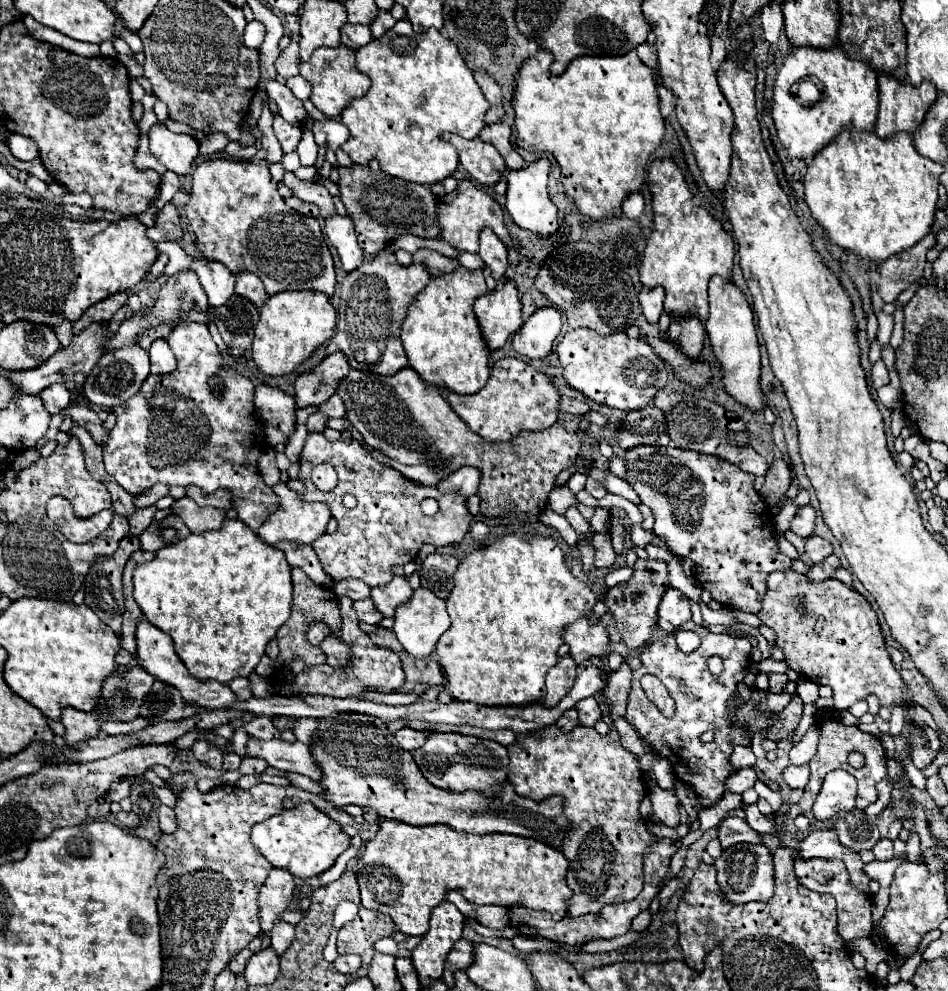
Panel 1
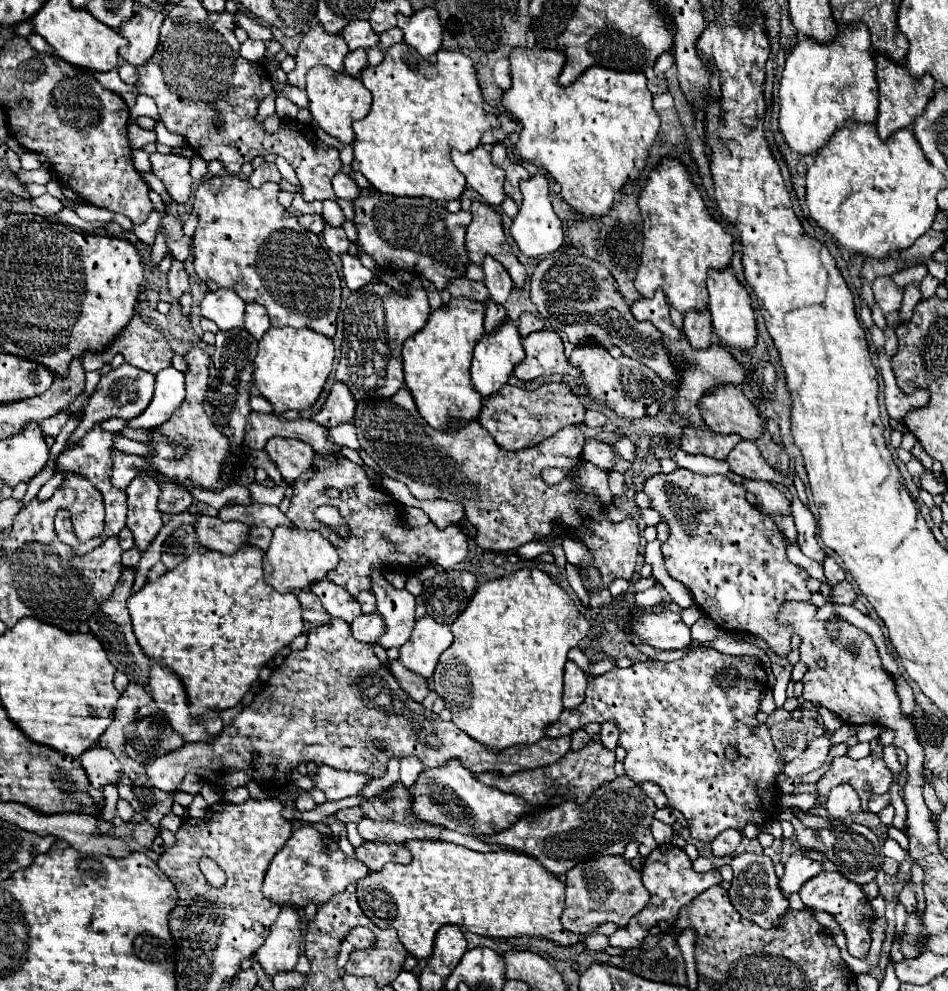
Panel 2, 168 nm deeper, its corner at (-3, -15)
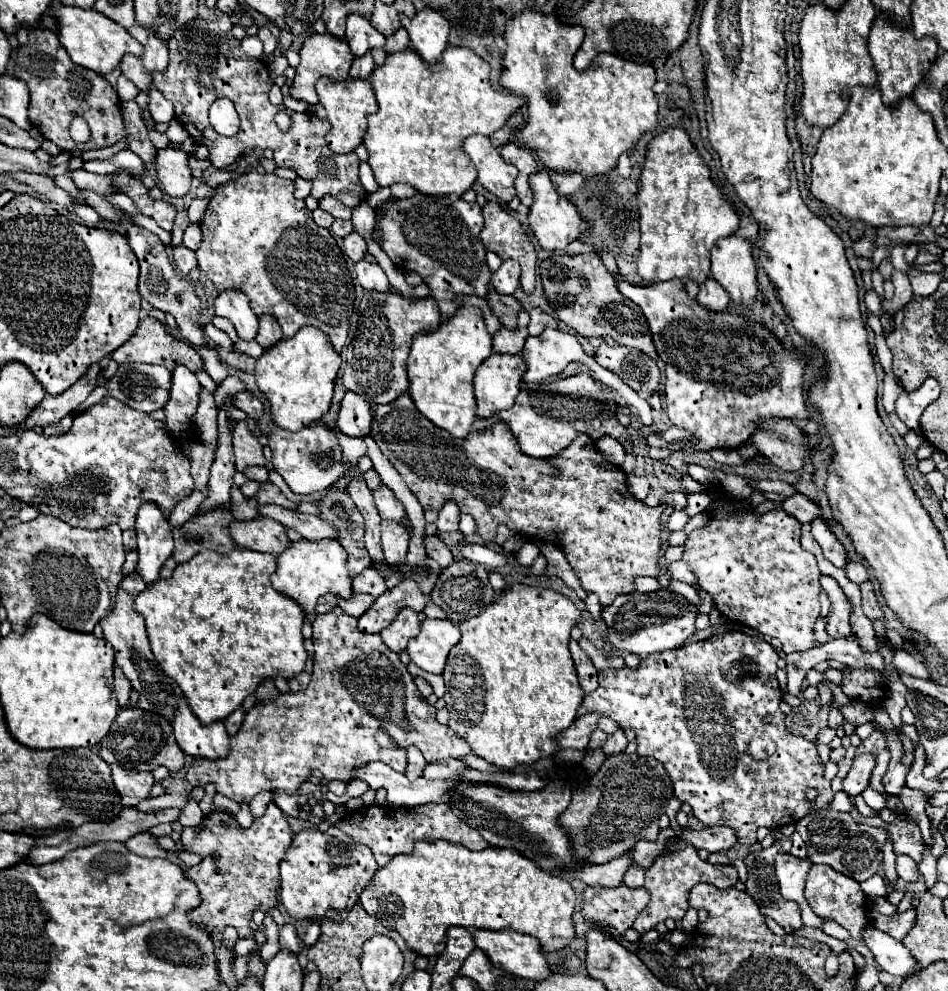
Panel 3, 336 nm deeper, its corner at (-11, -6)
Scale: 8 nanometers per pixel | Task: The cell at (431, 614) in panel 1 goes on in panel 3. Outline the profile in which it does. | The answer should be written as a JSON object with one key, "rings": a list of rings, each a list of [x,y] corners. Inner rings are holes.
{"rings":[[[423,620],[419,636],[409,642],[407,652],[421,670],[431,674],[443,674],[443,666],[449,650],[459,642],[461,632],[449,620]]]}

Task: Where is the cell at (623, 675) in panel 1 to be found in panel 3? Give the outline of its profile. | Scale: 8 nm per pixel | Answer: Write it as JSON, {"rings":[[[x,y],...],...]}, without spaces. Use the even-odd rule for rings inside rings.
{"rings":[[[617,730],[615,734],[611,734],[611,736],[607,738],[607,742],[605,742],[605,746],[603,746],[601,750],[603,750],[607,756],[615,756],[615,754],[623,752],[625,746],[627,746],[627,738],[625,738],[623,730]]]}

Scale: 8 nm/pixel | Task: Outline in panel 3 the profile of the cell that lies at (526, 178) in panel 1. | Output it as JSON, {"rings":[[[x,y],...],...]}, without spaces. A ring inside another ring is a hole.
{"rings":[[[547,170],[533,174],[529,184],[531,184],[531,192],[533,192],[533,206],[529,210],[529,226],[535,232],[535,238],[539,240],[541,248],[545,248],[545,250],[559,250],[559,252],[567,250],[567,246],[571,242],[579,240],[581,234],[591,228],[591,222],[581,218],[575,204],[571,204],[567,198],[557,194]]]}

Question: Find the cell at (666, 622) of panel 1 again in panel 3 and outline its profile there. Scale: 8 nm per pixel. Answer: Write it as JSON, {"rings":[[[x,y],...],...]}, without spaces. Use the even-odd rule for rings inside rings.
{"rings":[[[663,588],[649,594],[641,592],[623,594],[611,606],[603,608],[601,618],[607,624],[609,642],[613,648],[635,654],[637,658],[647,658],[653,652],[663,652],[683,646],[685,640],[695,632],[697,612],[699,608],[691,604],[687,598]]]}

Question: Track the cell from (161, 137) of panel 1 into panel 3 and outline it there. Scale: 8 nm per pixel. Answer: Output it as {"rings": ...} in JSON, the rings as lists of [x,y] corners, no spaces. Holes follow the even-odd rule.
{"rings":[[[177,148],[159,150],[155,156],[155,172],[161,190],[169,196],[185,196],[191,186],[191,170],[187,166],[187,152]]]}

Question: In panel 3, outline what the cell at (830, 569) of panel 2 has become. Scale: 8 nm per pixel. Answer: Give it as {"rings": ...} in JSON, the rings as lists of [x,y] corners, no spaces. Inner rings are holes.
{"rings":[[[851,560],[851,562],[845,566],[845,572],[847,572],[847,578],[853,580],[853,582],[857,582],[857,584],[863,584],[863,582],[871,580],[867,568],[865,568],[861,562],[853,562],[853,560]]]}

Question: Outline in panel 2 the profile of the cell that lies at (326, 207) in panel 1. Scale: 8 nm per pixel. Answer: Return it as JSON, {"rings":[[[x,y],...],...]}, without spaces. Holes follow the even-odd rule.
{"rings":[[[325,223],[323,241],[325,241],[326,247],[337,255],[347,251],[347,245],[349,245],[349,239],[347,239],[345,231],[341,227],[331,227],[329,223]]]}

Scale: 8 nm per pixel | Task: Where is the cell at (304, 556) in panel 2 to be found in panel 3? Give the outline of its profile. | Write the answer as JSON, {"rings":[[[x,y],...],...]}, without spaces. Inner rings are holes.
{"rings":[[[337,540],[291,542],[291,546],[277,556],[277,570],[271,576],[271,584],[279,594],[295,600],[309,622],[315,620],[315,604],[319,596],[329,592],[345,600],[353,596],[351,578],[347,572],[347,552],[343,550],[343,546],[339,546]]]}

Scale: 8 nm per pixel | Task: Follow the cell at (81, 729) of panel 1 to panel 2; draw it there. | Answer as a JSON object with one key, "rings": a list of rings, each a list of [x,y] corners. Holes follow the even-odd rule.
{"rings":[[[97,743],[81,755],[81,765],[95,789],[101,789],[105,783],[117,783],[121,773],[117,757],[109,749],[99,747]]]}

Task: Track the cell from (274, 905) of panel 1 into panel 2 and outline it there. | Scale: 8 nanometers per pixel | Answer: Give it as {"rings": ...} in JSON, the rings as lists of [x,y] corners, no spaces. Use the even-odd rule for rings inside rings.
{"rings":[[[283,905],[275,925],[269,929],[267,941],[255,953],[255,959],[269,975],[291,971],[301,955],[301,939],[301,921],[297,909],[293,905]]]}

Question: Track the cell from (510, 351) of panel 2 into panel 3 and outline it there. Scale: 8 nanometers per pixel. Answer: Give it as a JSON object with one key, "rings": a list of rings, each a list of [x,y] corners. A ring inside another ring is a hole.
{"rings":[[[493,354],[483,362],[483,366],[479,366],[473,382],[477,418],[491,418],[499,410],[513,406],[525,370],[521,360],[521,356]]]}

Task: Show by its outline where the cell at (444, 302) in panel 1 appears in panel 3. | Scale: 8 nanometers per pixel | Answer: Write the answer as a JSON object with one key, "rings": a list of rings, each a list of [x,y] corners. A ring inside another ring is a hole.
{"rings":[[[475,306],[459,308],[459,314],[451,322],[441,322],[433,334],[415,336],[407,358],[409,396],[415,408],[427,420],[435,422],[437,428],[447,430],[455,438],[465,438],[477,418],[473,376],[491,354],[491,334],[487,332],[481,310]]]}

